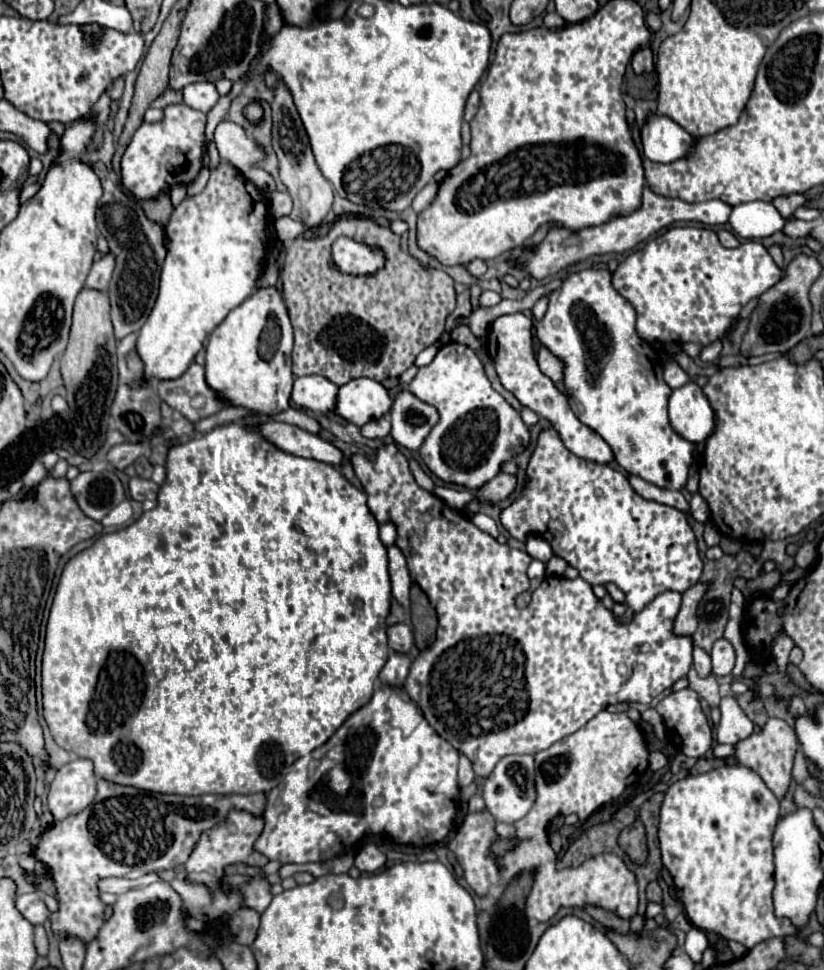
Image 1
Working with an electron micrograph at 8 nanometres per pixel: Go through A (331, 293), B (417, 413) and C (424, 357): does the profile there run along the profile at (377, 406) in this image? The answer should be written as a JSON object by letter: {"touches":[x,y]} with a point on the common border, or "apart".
{"A":{"touches":[359,378]},"B":{"touches":[391,407]},"C":"apart"}

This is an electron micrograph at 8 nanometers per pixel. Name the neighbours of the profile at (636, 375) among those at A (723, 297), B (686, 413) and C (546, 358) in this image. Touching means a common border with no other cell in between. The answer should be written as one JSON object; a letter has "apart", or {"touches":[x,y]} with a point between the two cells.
{"A":{"touches":[634,310]},"B":{"touches":[672,426]},"C":{"touches":[556,356]}}

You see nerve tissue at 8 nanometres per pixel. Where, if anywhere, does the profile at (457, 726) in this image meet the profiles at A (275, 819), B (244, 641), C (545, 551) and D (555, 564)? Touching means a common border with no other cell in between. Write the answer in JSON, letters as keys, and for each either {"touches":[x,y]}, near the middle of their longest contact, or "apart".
{"A":{"touches":[441,736]},"B":{"touches":[369,508]},"C":{"touches":[528,553]},"D":{"touches":[555,574]}}

